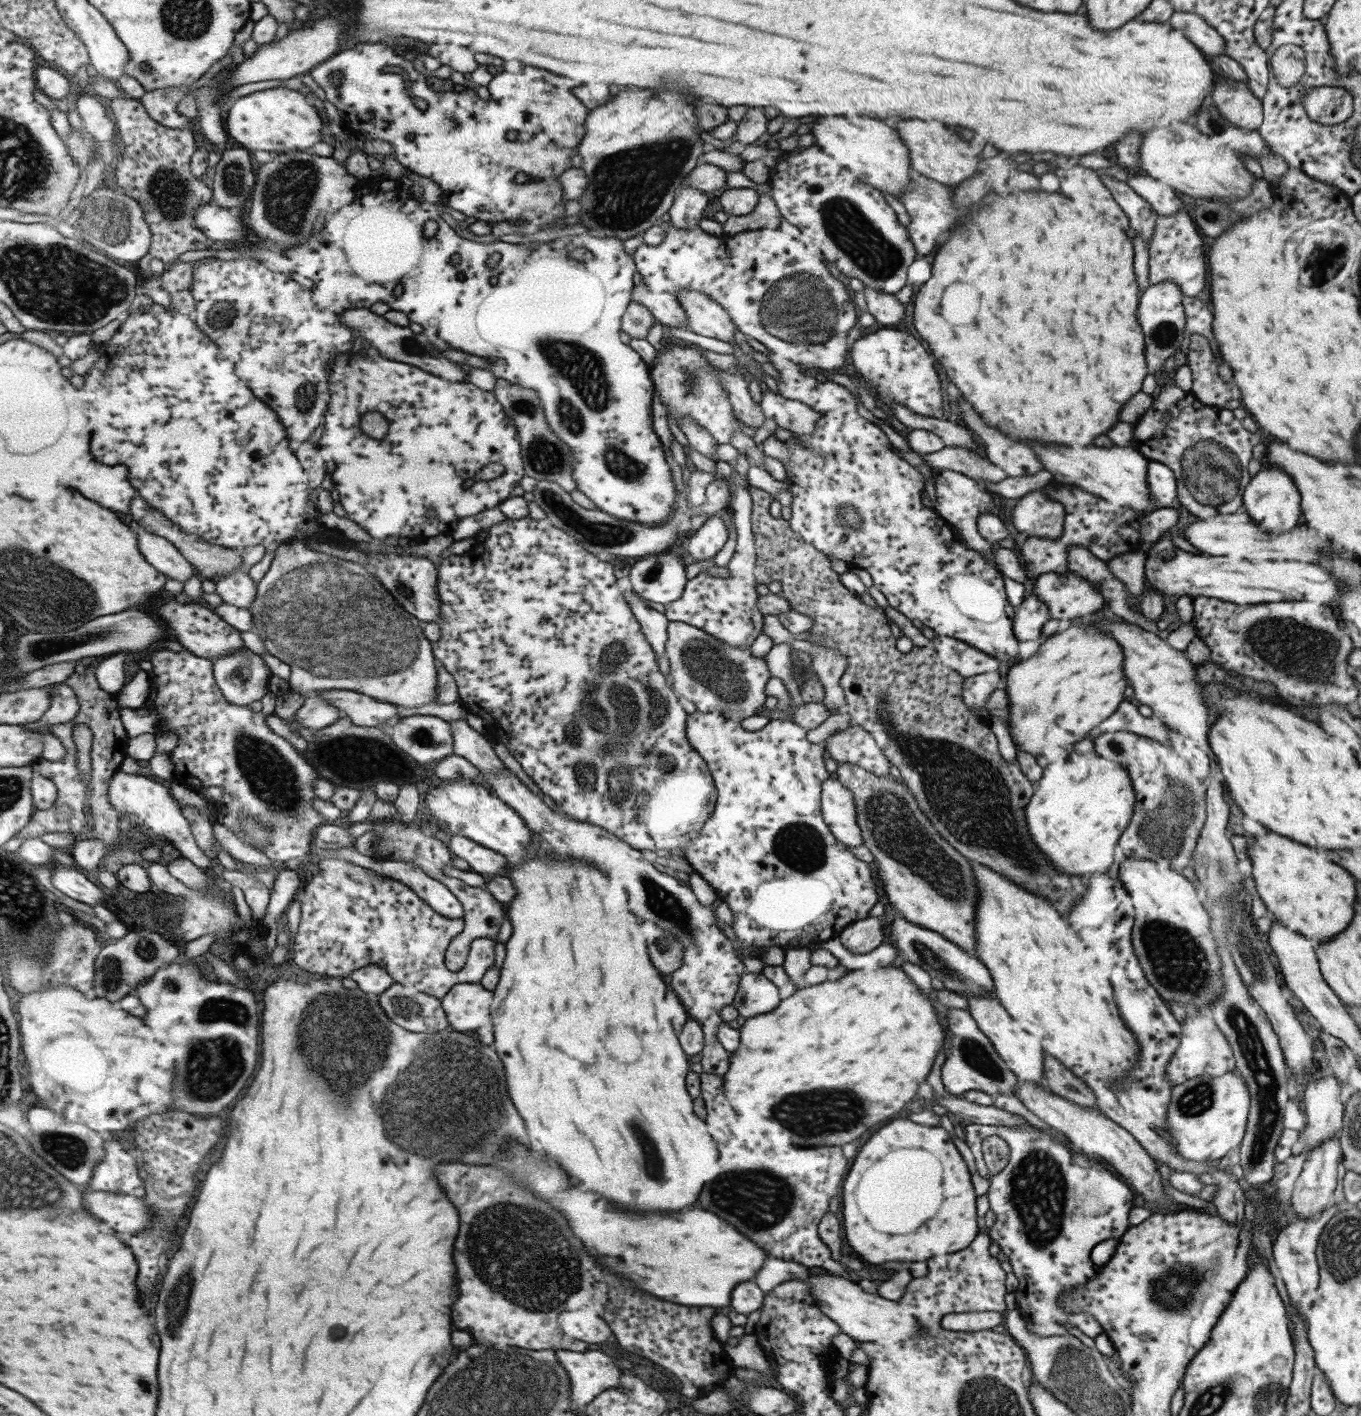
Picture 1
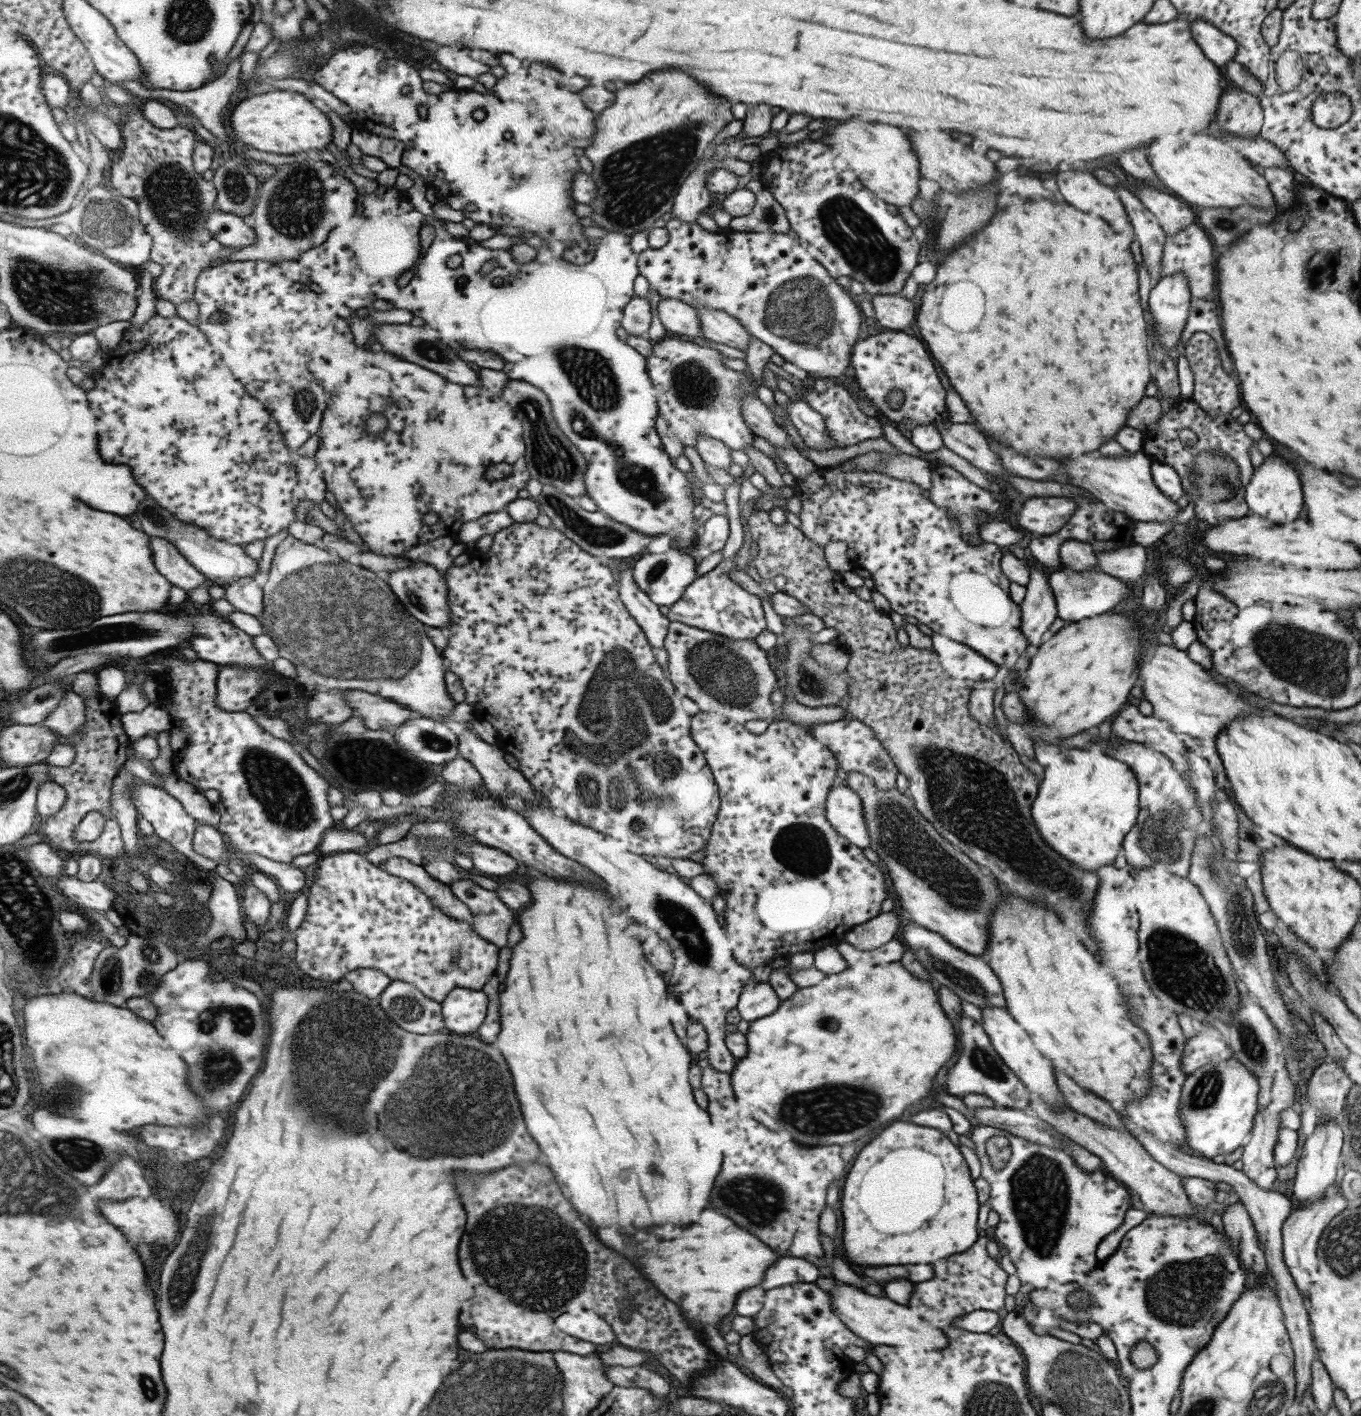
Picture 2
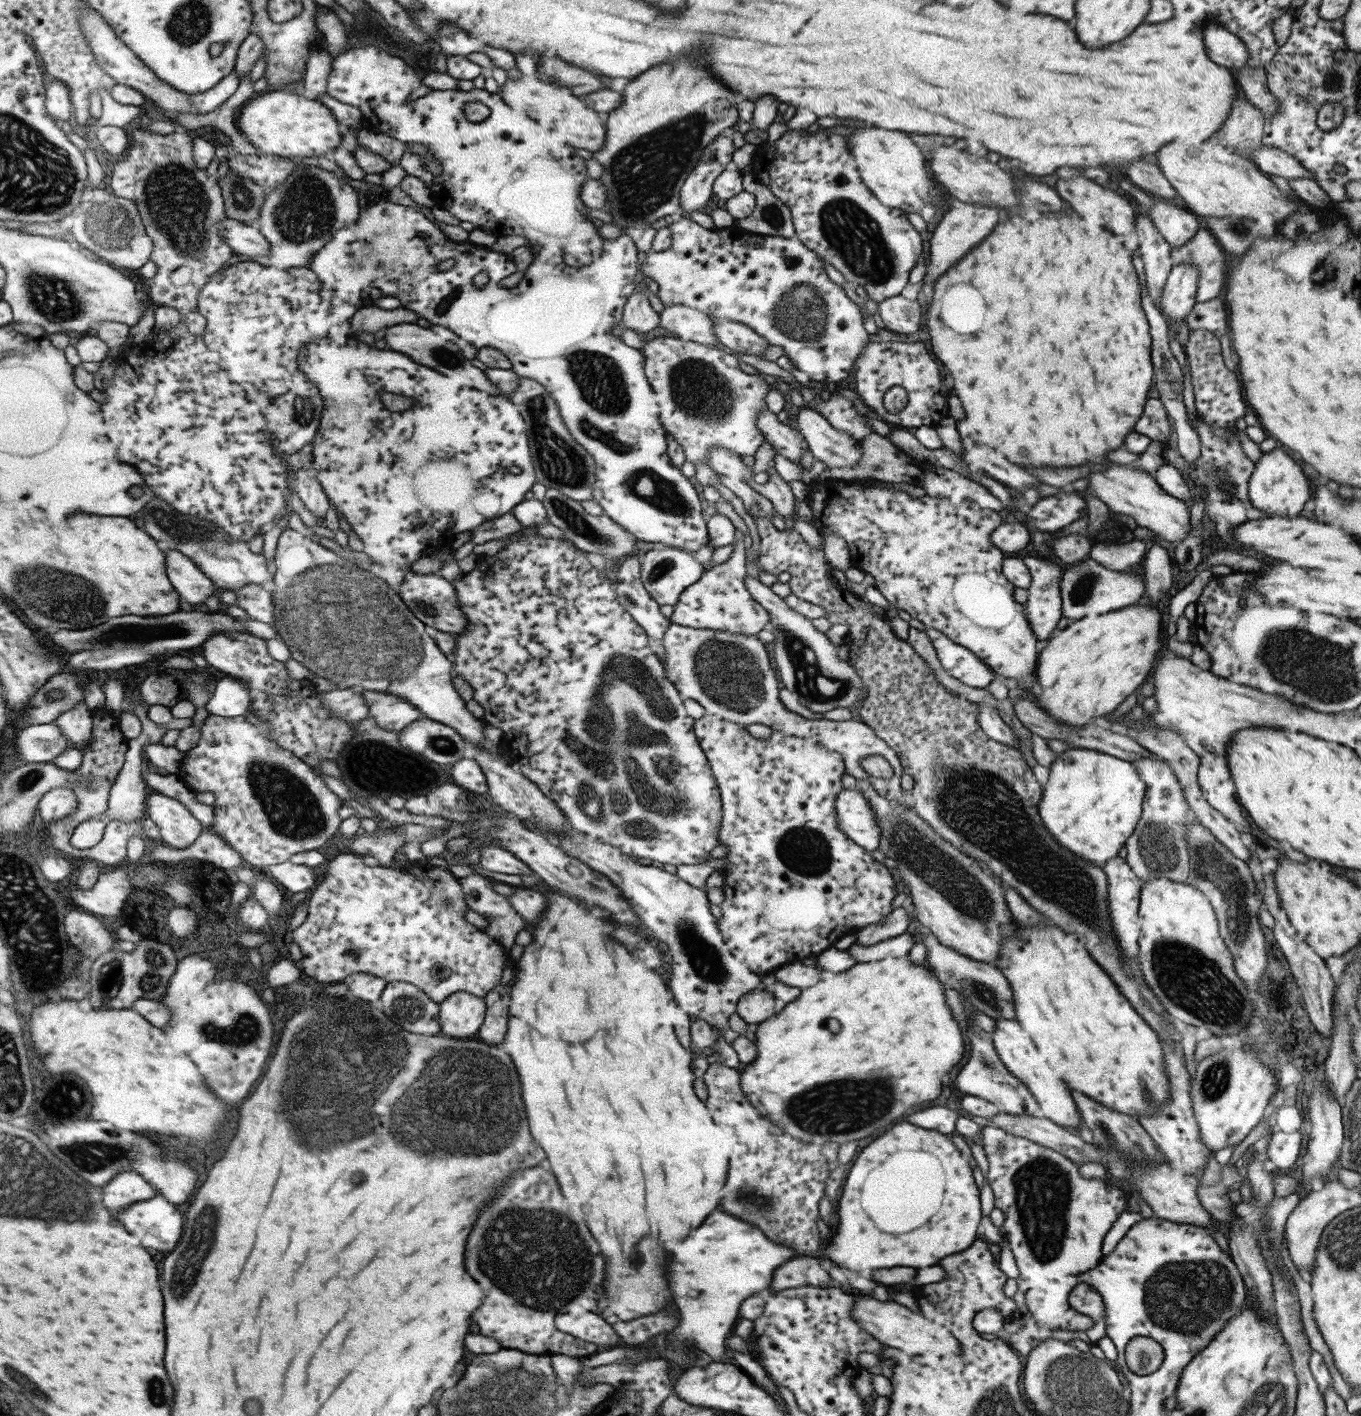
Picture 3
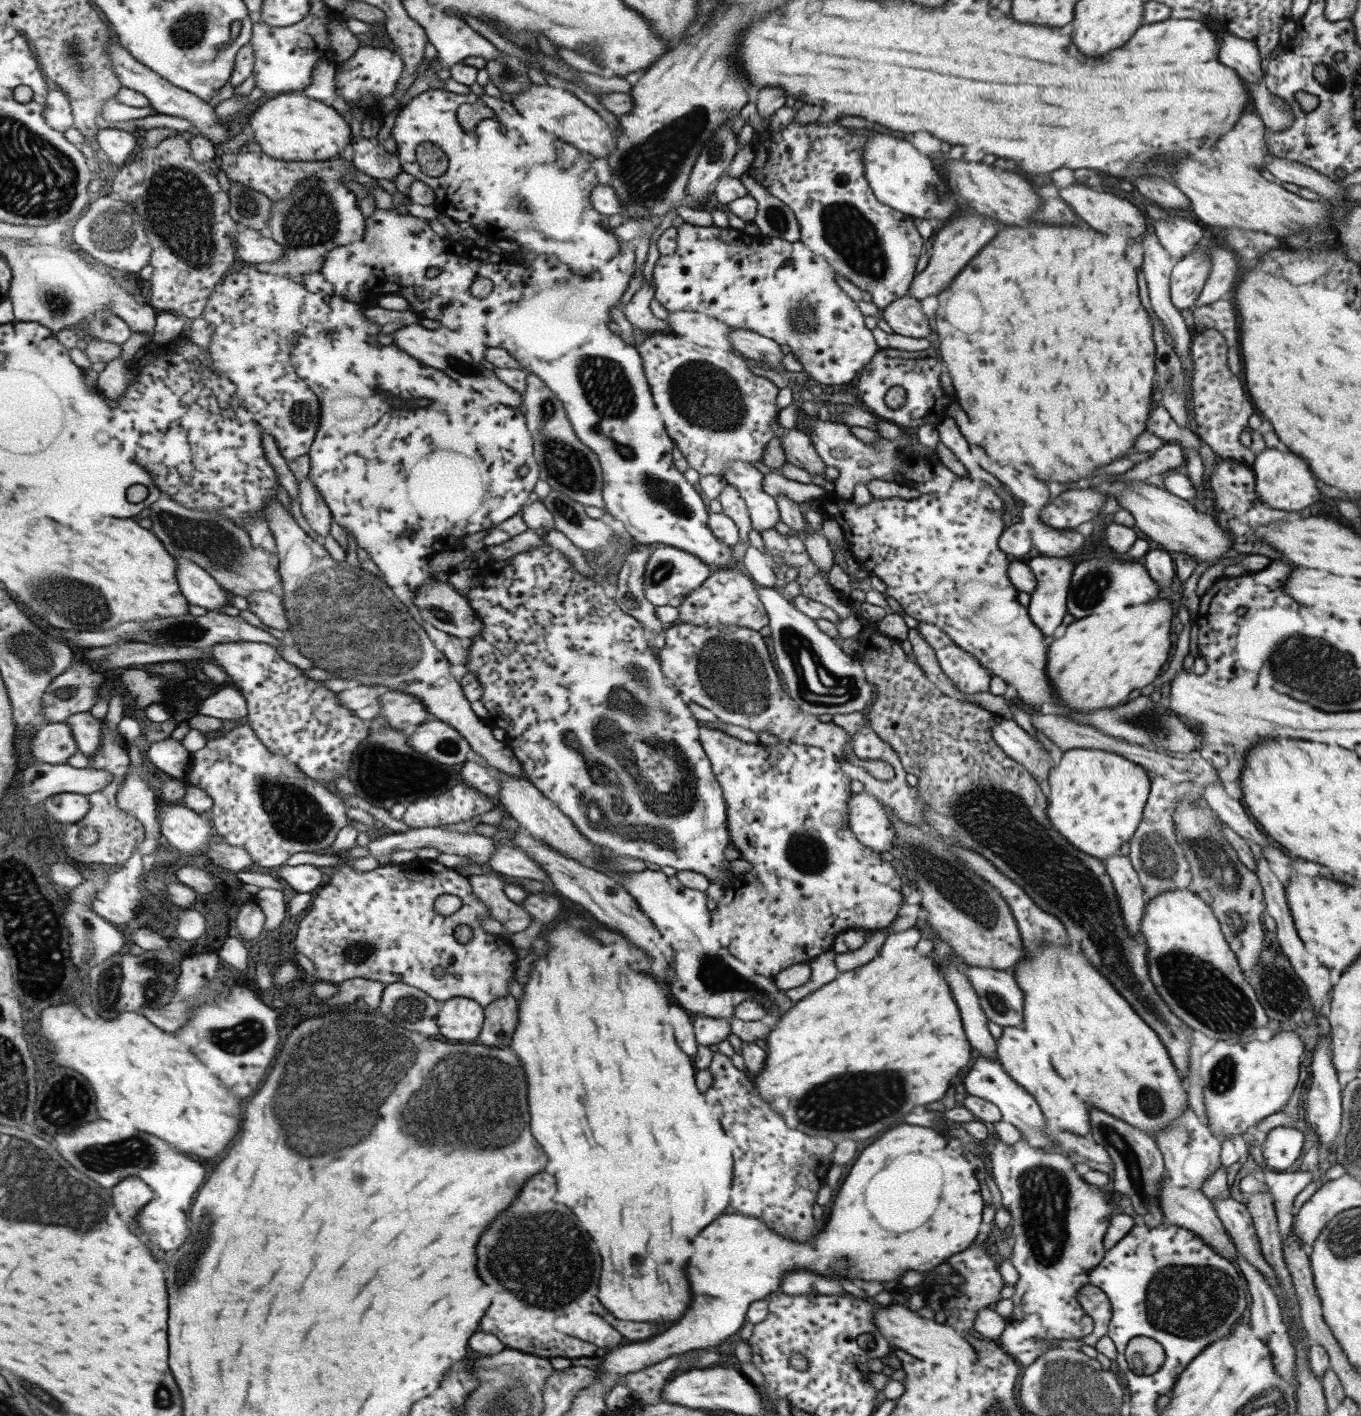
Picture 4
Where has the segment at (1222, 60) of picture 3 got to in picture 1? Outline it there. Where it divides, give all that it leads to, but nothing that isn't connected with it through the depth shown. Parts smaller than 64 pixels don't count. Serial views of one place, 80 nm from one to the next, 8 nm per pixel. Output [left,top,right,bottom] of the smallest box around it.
[1166,11,1224,56]

